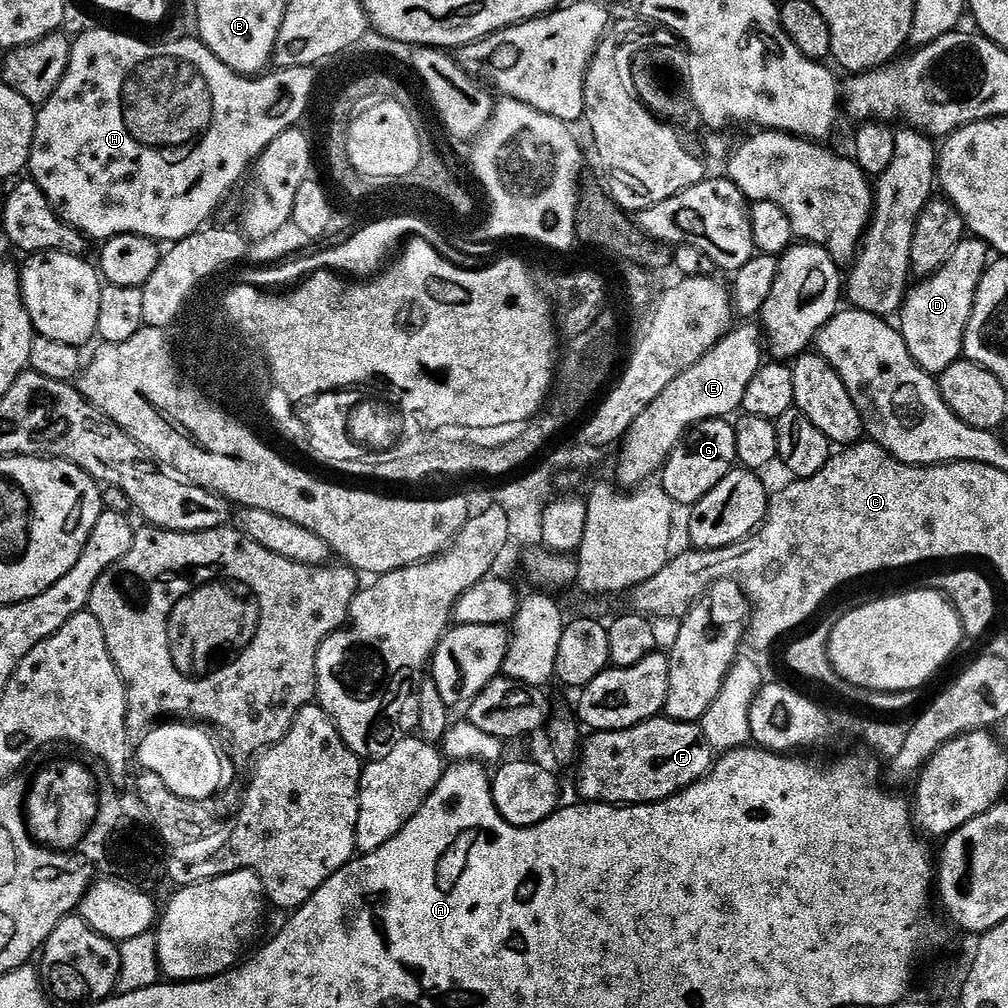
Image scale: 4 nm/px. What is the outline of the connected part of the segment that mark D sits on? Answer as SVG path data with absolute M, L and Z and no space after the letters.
M965 237L935 275L919 281L905 296L898 326L911 357L924 372L942 373L961 359L974 298L989 263L988 245L976 237Z

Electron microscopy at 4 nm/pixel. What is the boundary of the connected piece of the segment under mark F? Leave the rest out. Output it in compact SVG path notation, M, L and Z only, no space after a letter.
M663 714L656 716L652 720L642 722L633 728L623 728L613 732L593 731L592 736L583 741L582 751L579 756L578 771L580 770L580 796L579 799L584 802L595 802L605 806L639 806L642 804L656 804L660 800L669 800L671 796L676 796L682 790L686 790L692 784L698 783L707 772L711 771L714 763L714 749L706 742L704 732L699 723L691 724L690 722L678 722Z

